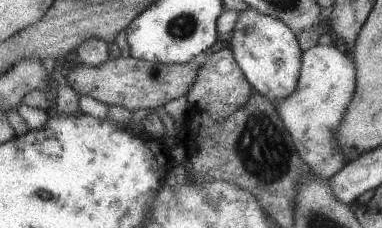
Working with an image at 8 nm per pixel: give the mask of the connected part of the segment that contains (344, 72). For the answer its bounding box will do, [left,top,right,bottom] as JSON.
[276,45,358,180]

